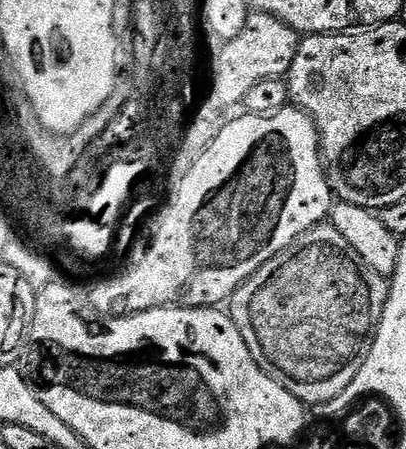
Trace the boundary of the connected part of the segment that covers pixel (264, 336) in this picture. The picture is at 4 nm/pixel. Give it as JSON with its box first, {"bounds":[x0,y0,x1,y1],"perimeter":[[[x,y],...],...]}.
{"bounds":[228,225,390,405],"perimeter":[[[319,225],[300,233],[292,245],[280,249],[272,261],[260,265],[230,296],[228,314],[236,329],[240,329],[240,337],[244,337],[244,345],[248,345],[248,353],[252,353],[256,365],[304,405],[327,403],[340,397],[352,385],[356,373],[360,373],[360,365],[364,365],[372,349],[386,298],[390,296],[387,276],[374,269],[334,227]]]}

